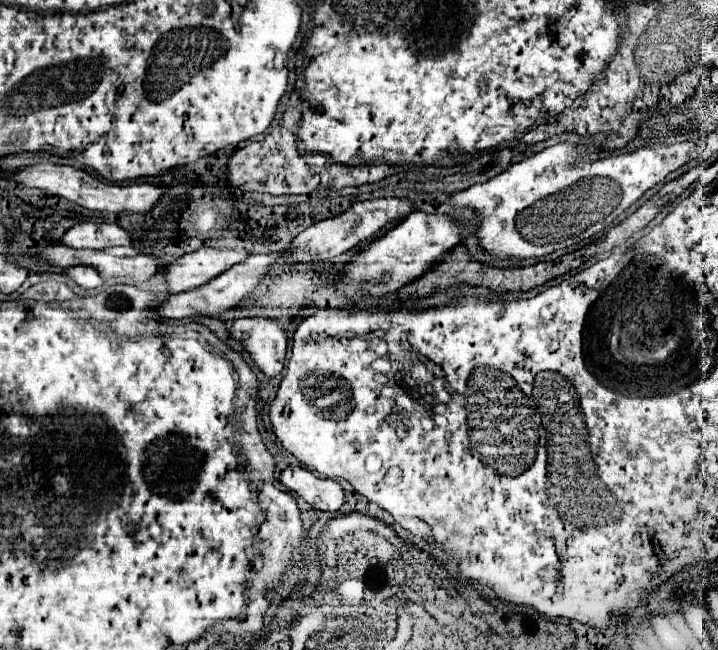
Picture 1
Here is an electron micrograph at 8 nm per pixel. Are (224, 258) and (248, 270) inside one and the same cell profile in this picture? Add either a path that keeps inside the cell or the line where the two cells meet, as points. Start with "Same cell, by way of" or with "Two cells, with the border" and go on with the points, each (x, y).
Two cells, with the border (168, 296), (210, 283), (211, 279), (222, 275), (223, 271), (227, 271), (229, 267), (234, 267), (237, 263), (243, 262), (250, 254)

